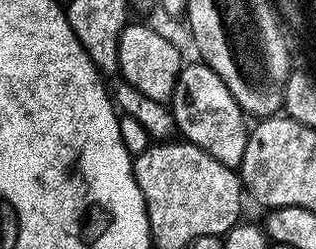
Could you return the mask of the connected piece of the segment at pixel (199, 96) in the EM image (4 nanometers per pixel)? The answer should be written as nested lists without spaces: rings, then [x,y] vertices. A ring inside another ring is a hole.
[[[202,63],[184,64],[179,70],[179,78],[171,93],[169,108],[175,117],[176,130],[192,145],[201,147],[223,165],[239,166],[245,155],[249,132],[248,118],[233,99],[229,87],[221,83],[221,79],[209,66]]]

